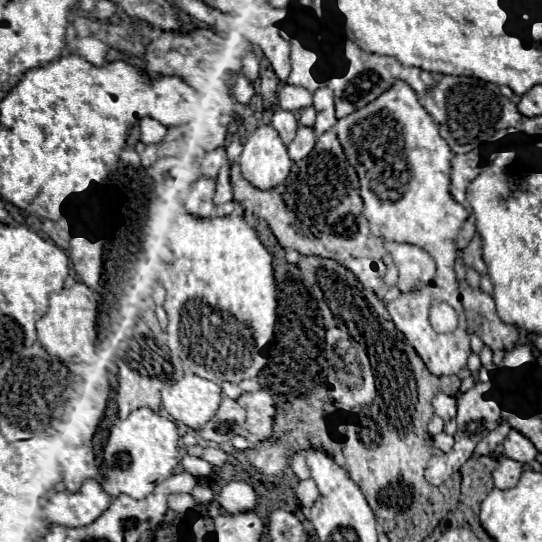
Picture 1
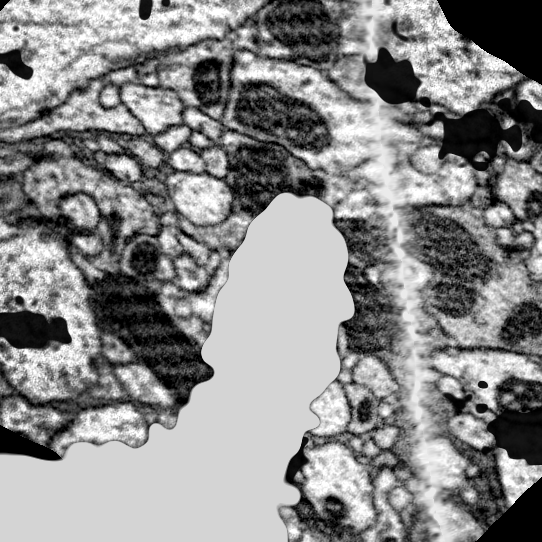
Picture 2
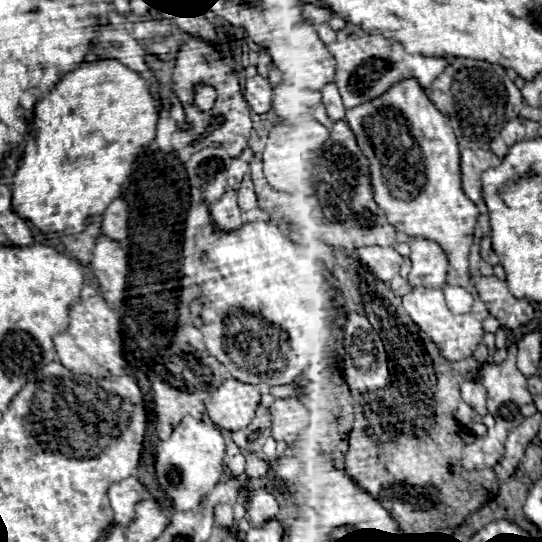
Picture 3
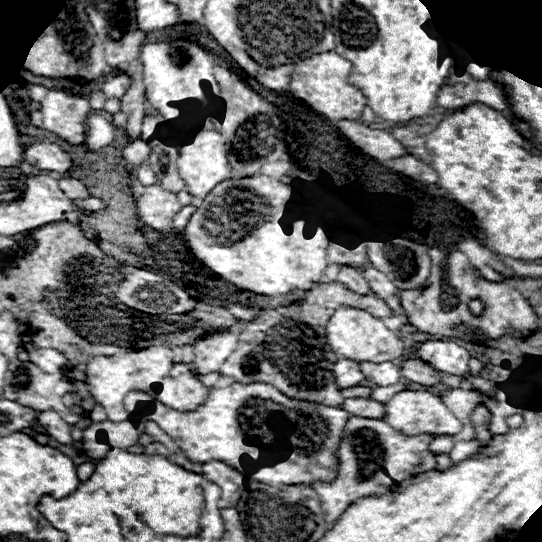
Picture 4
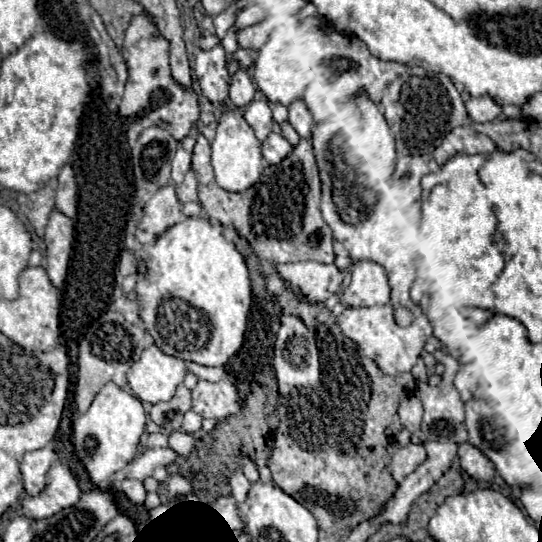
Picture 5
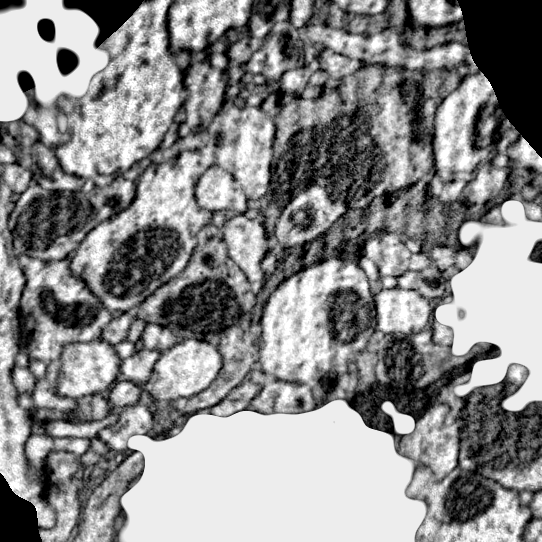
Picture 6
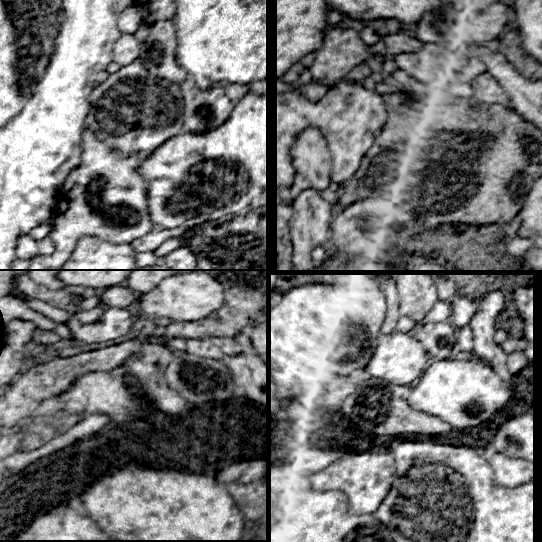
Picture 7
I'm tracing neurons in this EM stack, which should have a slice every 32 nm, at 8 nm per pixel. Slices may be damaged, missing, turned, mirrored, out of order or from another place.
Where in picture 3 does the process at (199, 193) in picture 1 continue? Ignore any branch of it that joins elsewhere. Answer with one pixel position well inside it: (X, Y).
(226, 213)

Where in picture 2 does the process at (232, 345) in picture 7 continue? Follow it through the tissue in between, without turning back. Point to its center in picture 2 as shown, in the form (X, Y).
(199, 252)

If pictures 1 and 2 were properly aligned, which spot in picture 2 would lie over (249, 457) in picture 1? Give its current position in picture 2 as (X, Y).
(404, 417)

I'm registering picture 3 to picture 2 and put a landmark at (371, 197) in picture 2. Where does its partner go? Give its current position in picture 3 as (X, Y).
(401, 265)

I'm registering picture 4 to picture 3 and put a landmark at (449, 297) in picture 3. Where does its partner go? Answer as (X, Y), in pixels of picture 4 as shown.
(144, 394)

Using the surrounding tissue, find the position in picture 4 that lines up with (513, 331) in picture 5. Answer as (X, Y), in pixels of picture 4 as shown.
(61, 488)

